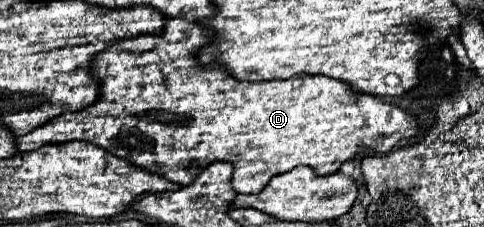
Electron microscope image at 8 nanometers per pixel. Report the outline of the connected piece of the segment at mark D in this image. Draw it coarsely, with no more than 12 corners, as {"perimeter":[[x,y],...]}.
{"perimeter":[[214,31],[94,59],[100,99],[18,137],[88,141],[180,185],[234,163],[260,193],[418,135],[338,79],[248,83]]}

